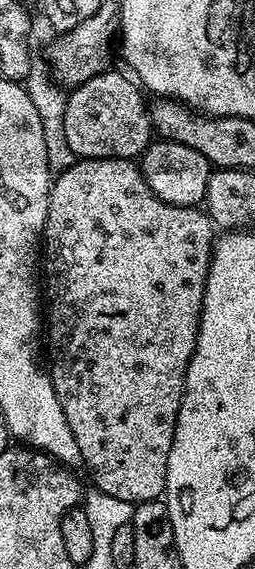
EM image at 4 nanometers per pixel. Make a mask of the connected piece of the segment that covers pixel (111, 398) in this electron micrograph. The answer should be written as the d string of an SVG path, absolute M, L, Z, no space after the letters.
M81 158L67 170L59 175L60 178L51 183L48 191L48 211L46 212L46 224L42 235L42 254L44 250L44 270L48 273L48 290L46 286L46 346L52 349L52 366L50 365L50 373L52 383L54 384L54 392L58 396L58 404L62 404L62 412L66 412L66 424L70 424L70 432L74 432L74 440L78 440L78 452L80 453L80 462L82 466L88 469L88 474L92 477L92 486L100 490L106 496L114 496L118 500L126 500L133 504L138 502L154 502L164 494L164 485L166 484L166 468L168 467L168 457L170 456L170 448L174 440L174 432L176 431L176 421L178 420L178 412L182 404L182 396L184 395L184 381L186 380L186 372L188 371L188 361L192 359L192 353L196 347L198 340L198 328L200 327L200 313L202 312L202 300L204 299L204 289L206 288L206 276L208 269L212 263L212 246L210 238L204 235L204 230L213 229L214 223L203 209L195 206L171 206L162 200L158 200L158 196L154 196L154 192L150 192L150 188L145 184L144 178L140 175L140 167L135 161L127 158Z

